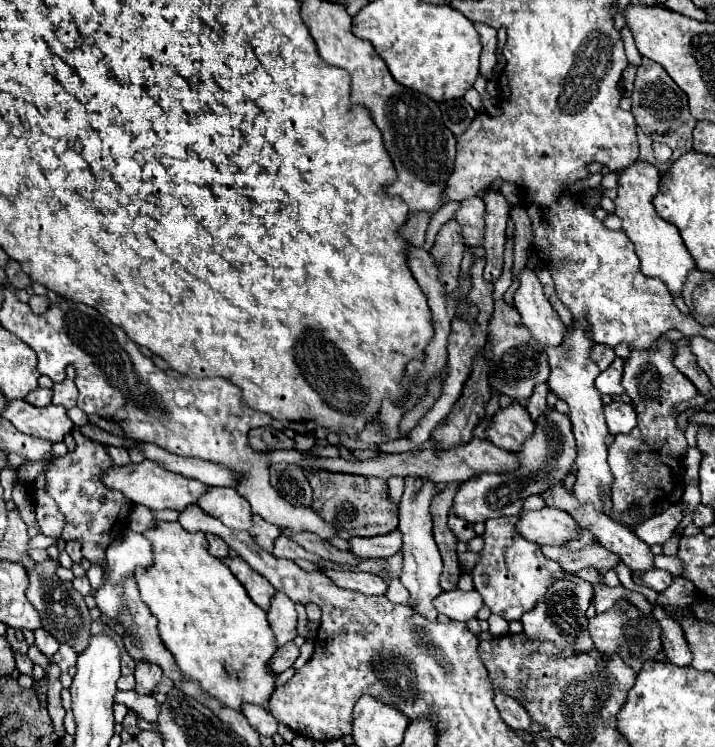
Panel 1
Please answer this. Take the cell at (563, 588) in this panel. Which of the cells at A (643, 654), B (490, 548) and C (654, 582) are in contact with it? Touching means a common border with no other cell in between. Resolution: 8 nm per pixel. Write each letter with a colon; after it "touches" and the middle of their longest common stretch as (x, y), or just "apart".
A: touches (589, 634)
B: touches (544, 595)
C: apart

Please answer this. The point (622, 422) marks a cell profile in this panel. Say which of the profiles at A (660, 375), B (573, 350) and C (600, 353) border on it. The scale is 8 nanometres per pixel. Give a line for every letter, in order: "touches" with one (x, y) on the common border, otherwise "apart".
A: touches (635, 424)
B: touches (604, 419)
C: apart

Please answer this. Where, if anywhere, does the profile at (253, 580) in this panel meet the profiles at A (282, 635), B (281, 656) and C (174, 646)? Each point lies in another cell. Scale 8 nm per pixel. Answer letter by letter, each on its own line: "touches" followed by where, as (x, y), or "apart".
A: touches (270, 600)
B: apart
C: touches (243, 586)

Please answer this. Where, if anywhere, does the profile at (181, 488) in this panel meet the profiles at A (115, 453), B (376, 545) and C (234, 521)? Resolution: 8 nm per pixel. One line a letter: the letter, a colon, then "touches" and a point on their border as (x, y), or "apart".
A: touches (122, 465)
B: apart
C: touches (201, 495)

